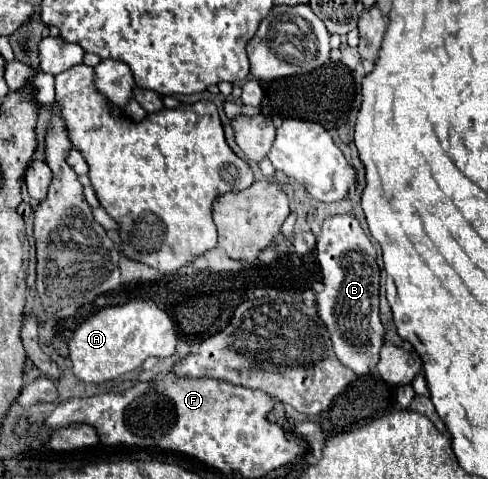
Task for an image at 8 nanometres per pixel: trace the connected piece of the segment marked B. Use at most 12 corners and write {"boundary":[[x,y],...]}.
{"boundary":[[353,215],[317,235],[315,305],[337,359],[375,371],[379,267]]}

